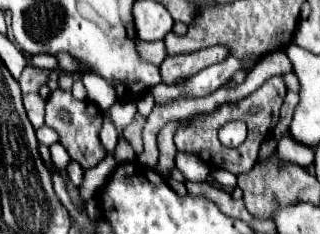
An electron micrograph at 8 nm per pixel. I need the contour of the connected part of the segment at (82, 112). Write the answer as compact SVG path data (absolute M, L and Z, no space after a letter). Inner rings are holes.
M61 89L51 91L51 95L47 99L45 123L59 133L61 145L69 151L71 159L77 161L83 169L91 169L91 167L95 167L99 161L103 161L107 157L107 151L103 149L103 145L99 141L99 129L101 129L101 123L103 123L103 113L99 111L99 107L93 101L89 101L89 99L77 101L71 93L61 91ZM61 111L69 113L69 121L61 121L59 119Z

